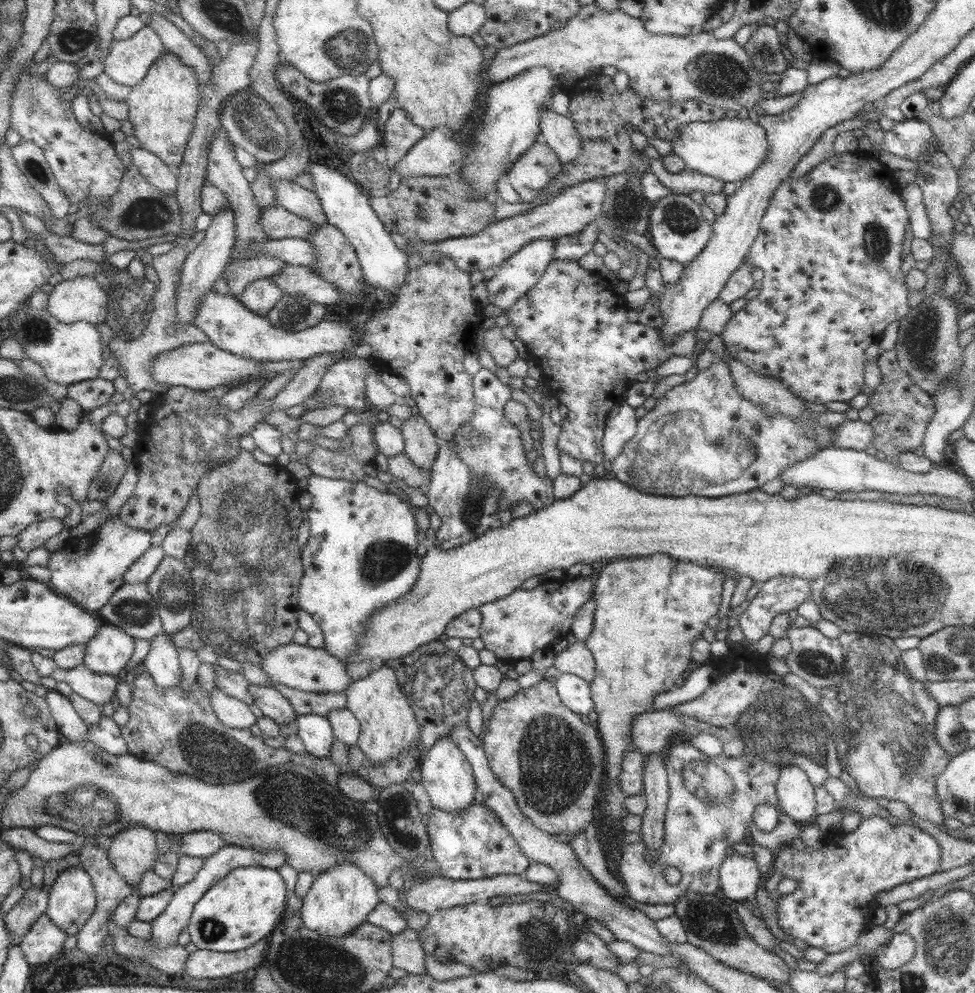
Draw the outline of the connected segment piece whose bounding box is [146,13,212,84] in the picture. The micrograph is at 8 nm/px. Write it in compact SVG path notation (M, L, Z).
M149 13L149 23L146 24L160 38L165 49L175 53L185 65L193 67L201 84L207 84L210 79L209 61L196 45L167 18L159 13Z

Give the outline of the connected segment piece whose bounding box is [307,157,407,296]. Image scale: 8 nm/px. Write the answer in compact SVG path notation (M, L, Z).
M312 157L307 172L312 181L313 193L319 197L320 207L324 211L325 223L340 230L354 249L357 261L360 263L364 284L372 287L380 286L395 296L406 273L407 256L395 247L390 234L383 228L382 222L371 208L369 200L363 192L357 190L356 184L349 177L331 170L317 158Z

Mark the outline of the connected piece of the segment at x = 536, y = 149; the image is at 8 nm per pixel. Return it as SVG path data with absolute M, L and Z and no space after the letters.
M534 143L514 164L507 173L507 181L515 194L519 196L519 202L529 204L536 200L541 189L556 177L561 171L562 164L559 164L557 156L548 145Z

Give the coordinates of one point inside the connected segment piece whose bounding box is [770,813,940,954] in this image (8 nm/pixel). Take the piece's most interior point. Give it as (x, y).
(834, 883)

